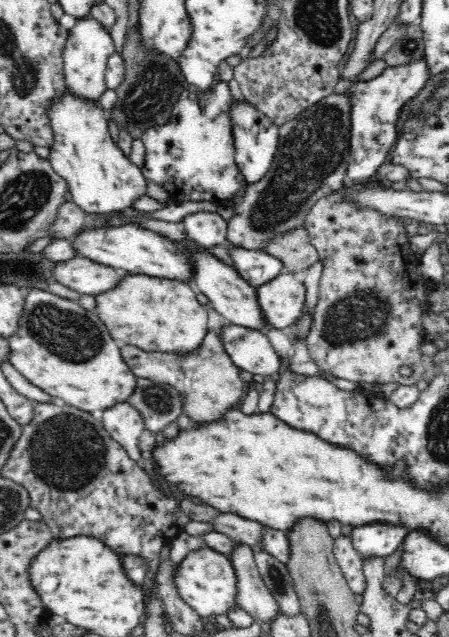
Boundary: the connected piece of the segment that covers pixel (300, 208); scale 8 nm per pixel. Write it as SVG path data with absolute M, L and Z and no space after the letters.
M329 93L307 107L295 119L278 126L279 149L269 169L268 175L258 184L247 185L244 199L232 205L233 214L225 220L226 244L233 249L246 251L262 251L272 243L278 235L284 235L292 229L304 225L311 207L320 199L346 185L346 170L351 160L351 128L352 128L352 99L347 93Z

